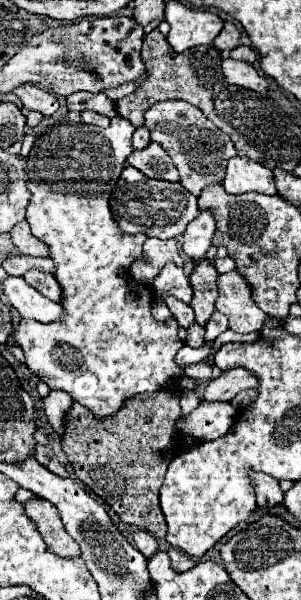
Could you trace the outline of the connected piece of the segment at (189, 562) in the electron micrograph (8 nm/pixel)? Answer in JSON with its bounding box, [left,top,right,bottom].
[172,551,198,571]

